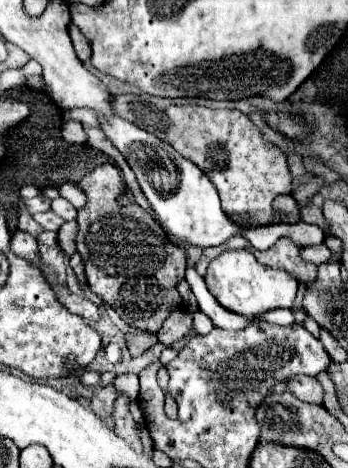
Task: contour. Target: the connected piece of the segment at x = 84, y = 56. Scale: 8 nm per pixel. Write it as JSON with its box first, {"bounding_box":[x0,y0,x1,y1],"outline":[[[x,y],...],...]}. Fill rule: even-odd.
{"bounding_box":[68,23,92,61],"outline":[[[70,23],[68,33],[72,37],[72,43],[74,43],[74,49],[76,49],[76,55],[80,57],[80,61],[88,61],[90,59],[90,53],[92,53],[90,43],[82,37],[82,33],[78,31],[78,27],[74,27],[74,23]]]}

